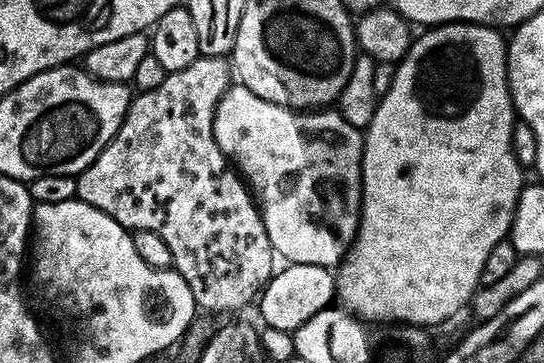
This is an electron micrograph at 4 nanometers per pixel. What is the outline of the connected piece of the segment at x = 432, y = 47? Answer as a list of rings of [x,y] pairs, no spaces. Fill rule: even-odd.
[[[441,23],[432,25],[427,28],[425,35],[417,34],[412,40],[412,48],[404,54],[403,59],[395,64],[396,72],[394,73],[393,84],[390,89],[386,90],[384,95],[379,96],[376,112],[370,121],[370,125],[363,132],[364,136],[364,160],[360,166],[360,228],[356,231],[356,238],[353,239],[348,250],[344,252],[338,266],[334,271],[334,280],[336,282],[335,298],[338,300],[339,306],[343,307],[349,315],[361,320],[367,321],[372,325],[399,325],[398,323],[413,323],[417,329],[432,329],[436,324],[446,321],[446,317],[450,317],[454,313],[458,313],[458,309],[468,307],[472,302],[472,297],[476,293],[477,287],[481,286],[480,274],[482,273],[482,265],[486,265],[486,257],[490,253],[490,249],[494,249],[494,245],[505,242],[509,238],[512,229],[512,218],[514,217],[514,209],[516,202],[520,196],[520,191],[526,185],[525,168],[520,166],[520,162],[514,157],[512,152],[512,134],[514,133],[514,125],[518,122],[518,116],[512,107],[512,98],[510,97],[510,89],[508,88],[508,49],[506,39],[497,28],[483,27],[480,23]]]

